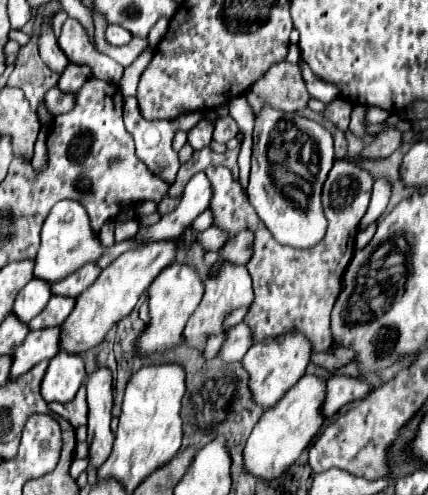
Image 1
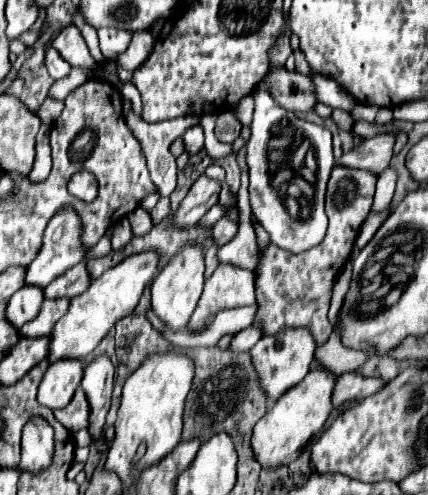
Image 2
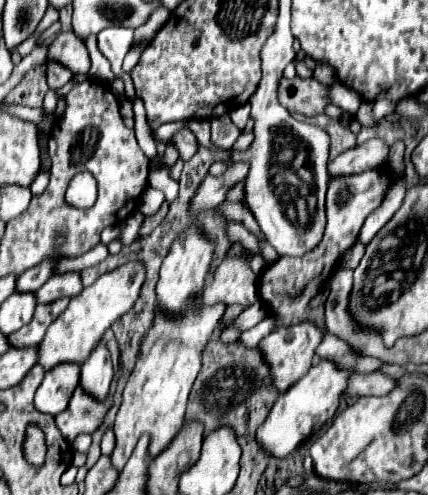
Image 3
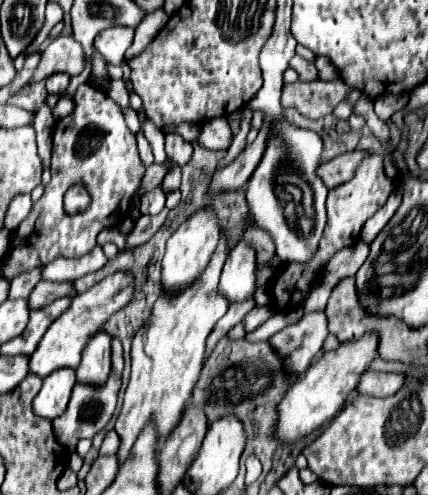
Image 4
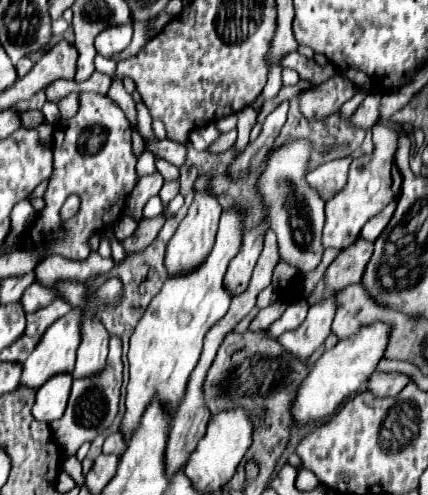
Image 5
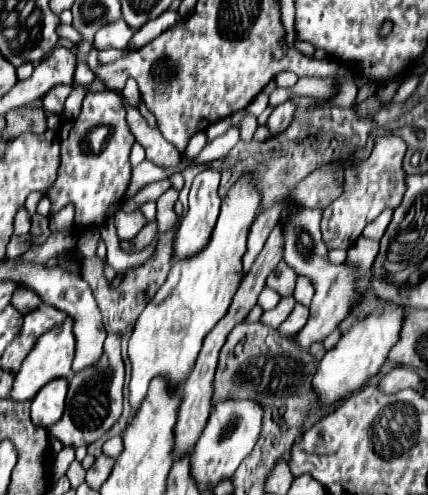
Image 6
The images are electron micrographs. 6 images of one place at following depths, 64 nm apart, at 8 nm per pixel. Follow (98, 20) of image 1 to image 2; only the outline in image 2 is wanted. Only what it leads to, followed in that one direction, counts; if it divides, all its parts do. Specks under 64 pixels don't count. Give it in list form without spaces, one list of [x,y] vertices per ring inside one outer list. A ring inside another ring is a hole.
[[[135,32],[132,40],[126,48],[126,52],[120,52],[120,66],[124,70],[134,70],[140,62],[144,62],[148,58],[148,54],[152,52],[154,48],[154,38],[150,32]]]

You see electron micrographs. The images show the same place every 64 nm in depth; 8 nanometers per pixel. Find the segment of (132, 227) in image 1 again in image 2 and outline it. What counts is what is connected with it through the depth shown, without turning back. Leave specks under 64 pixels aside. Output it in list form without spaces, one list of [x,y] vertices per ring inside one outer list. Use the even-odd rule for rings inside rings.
[[[124,218],[124,220],[120,220],[120,224],[114,226],[114,232],[112,232],[112,248],[114,250],[122,248],[130,238],[132,238],[132,228],[130,228],[130,222]]]

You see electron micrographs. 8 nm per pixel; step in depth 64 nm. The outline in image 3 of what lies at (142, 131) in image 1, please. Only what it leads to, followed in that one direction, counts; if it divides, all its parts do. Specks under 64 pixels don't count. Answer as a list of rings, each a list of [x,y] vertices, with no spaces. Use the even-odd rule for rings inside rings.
[[[176,120],[176,122],[172,122],[172,124],[162,124],[160,128],[150,130],[150,134],[152,134],[152,138],[154,138],[156,144],[166,144],[168,140],[172,140],[172,136],[174,136],[176,132],[180,132],[180,130],[186,128],[186,126],[188,126],[188,120]],[[156,154],[156,158],[150,162],[150,178],[148,184],[156,190],[162,190],[166,200],[172,202],[178,194],[178,182],[170,176],[170,168],[168,166],[160,166],[162,164],[162,156]]]

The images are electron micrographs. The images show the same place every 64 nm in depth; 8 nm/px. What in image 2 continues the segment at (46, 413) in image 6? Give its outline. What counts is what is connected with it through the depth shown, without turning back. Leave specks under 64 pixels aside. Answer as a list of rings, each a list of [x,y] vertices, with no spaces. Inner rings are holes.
[[[64,358],[50,364],[38,388],[40,404],[48,406],[50,410],[68,406],[76,388],[80,386],[82,372],[84,372],[84,366],[80,360]]]

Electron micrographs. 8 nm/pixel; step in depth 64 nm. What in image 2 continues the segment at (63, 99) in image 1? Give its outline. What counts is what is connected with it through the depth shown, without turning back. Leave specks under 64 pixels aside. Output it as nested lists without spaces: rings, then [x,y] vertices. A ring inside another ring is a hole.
[[[48,96],[48,98],[44,100],[44,104],[36,110],[36,114],[40,116],[42,124],[50,126],[50,124],[56,120],[56,116],[60,116],[60,112],[62,112],[62,110],[64,110],[64,102],[60,102],[60,100],[56,100],[56,98]]]

